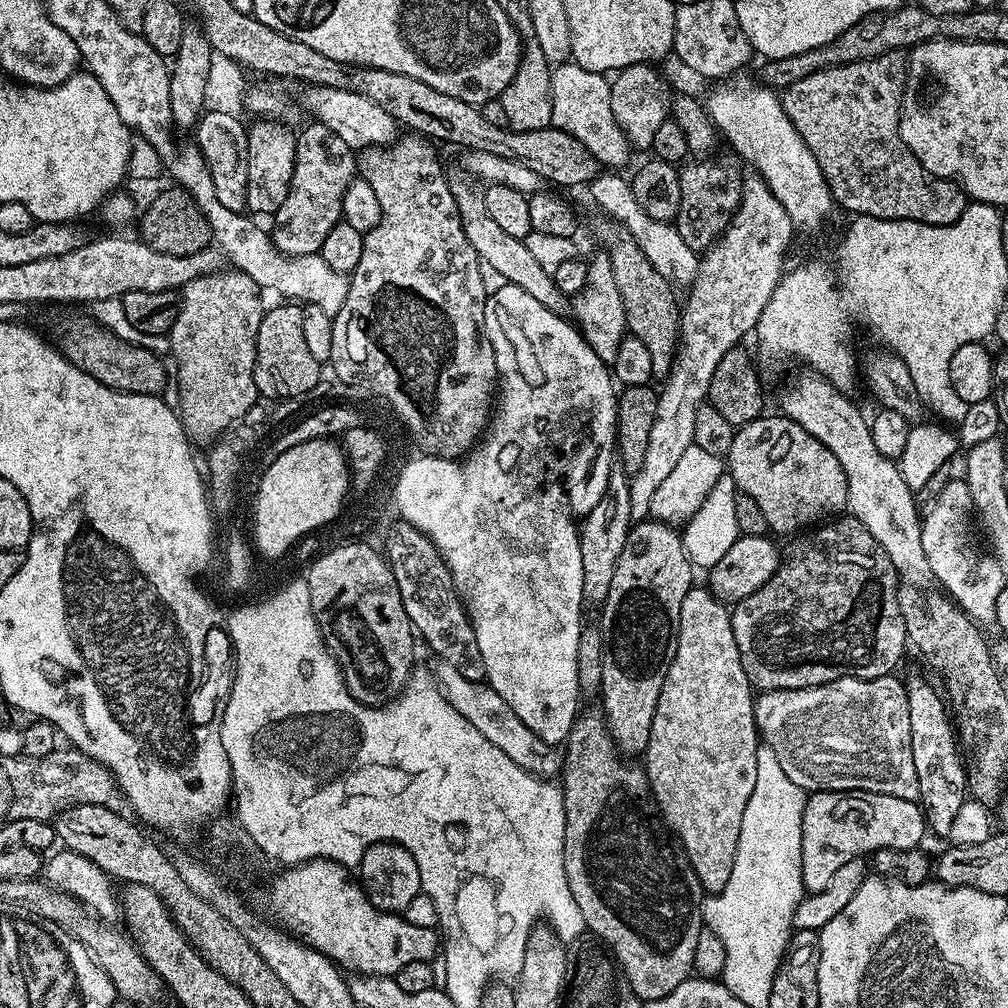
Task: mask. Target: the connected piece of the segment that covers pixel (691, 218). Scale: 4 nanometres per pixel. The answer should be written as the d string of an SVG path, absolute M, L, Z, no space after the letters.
M735 155L720 156L717 160L704 158L701 164L688 162L679 169L680 205L674 221L678 234L682 234L682 242L690 246L697 254L703 254L719 240L720 235L728 229L732 213L740 205L741 185L736 184Z

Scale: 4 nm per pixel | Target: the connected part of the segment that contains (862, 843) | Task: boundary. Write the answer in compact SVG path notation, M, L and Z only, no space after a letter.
M814 792L805 799L802 814L802 882L805 893L817 892L830 882L830 874L845 862L867 857L883 848L906 851L921 847L920 839L926 836L923 807L917 801L894 798L890 794L873 792Z

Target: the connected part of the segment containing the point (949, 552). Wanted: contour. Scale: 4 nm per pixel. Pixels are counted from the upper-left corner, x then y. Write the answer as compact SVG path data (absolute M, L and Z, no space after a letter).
M952 478L923 513L922 551L926 562L930 562L931 579L973 620L987 626L995 621L998 594L1006 587L1006 570L991 554L985 554L980 560L979 550L972 545L972 524L974 528L968 484L962 478Z

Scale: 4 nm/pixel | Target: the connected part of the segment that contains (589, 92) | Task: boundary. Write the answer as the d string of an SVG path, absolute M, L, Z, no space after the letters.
M575 62L555 65L550 78L551 127L578 138L605 169L620 170L628 160L630 145L614 118L614 110L610 110L611 89L609 77L603 72L591 72Z

